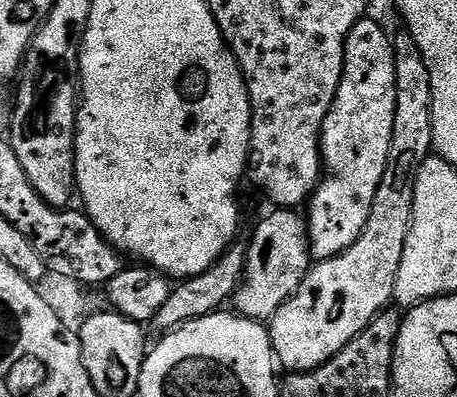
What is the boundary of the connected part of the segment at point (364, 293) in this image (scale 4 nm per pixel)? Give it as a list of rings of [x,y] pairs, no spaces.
[[[405,30],[399,32],[399,36],[395,35],[392,40],[394,45],[394,61],[396,62],[396,114],[394,115],[394,133],[392,134],[392,146],[388,150],[388,166],[384,170],[384,178],[380,178],[380,190],[376,190],[376,198],[372,202],[372,214],[368,214],[368,222],[364,226],[360,238],[356,238],[356,242],[352,242],[352,246],[348,246],[348,250],[344,250],[339,256],[333,256],[331,260],[317,261],[311,267],[310,273],[304,278],[304,282],[300,282],[296,294],[292,294],[292,298],[288,298],[288,302],[284,302],[284,306],[280,306],[280,310],[276,310],[276,314],[268,321],[270,344],[274,347],[274,359],[281,367],[283,364],[287,368],[285,371],[290,374],[295,372],[311,372],[320,366],[324,366],[324,362],[328,362],[333,356],[340,354],[340,350],[344,350],[344,346],[348,346],[348,342],[355,340],[376,317],[387,311],[388,305],[394,299],[396,274],[400,270],[400,262],[404,258],[404,246],[406,245],[408,230],[412,222],[416,174],[420,170],[422,163],[432,154],[434,146],[434,131],[432,130],[432,78],[428,74],[428,66],[420,54],[420,46],[416,46],[416,42],[410,37],[409,32]]]

